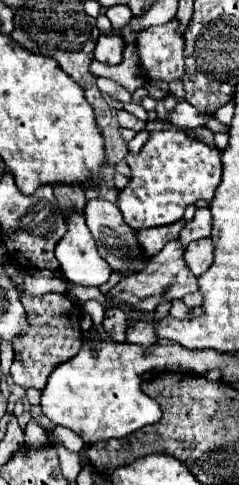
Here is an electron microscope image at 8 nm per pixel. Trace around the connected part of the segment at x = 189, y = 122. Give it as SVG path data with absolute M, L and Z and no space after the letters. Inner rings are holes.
M178 103L176 109L170 113L168 121L180 129L188 127L188 129L196 129L196 127L204 127L210 119L214 119L212 113L202 113L200 109L196 109L190 103Z

